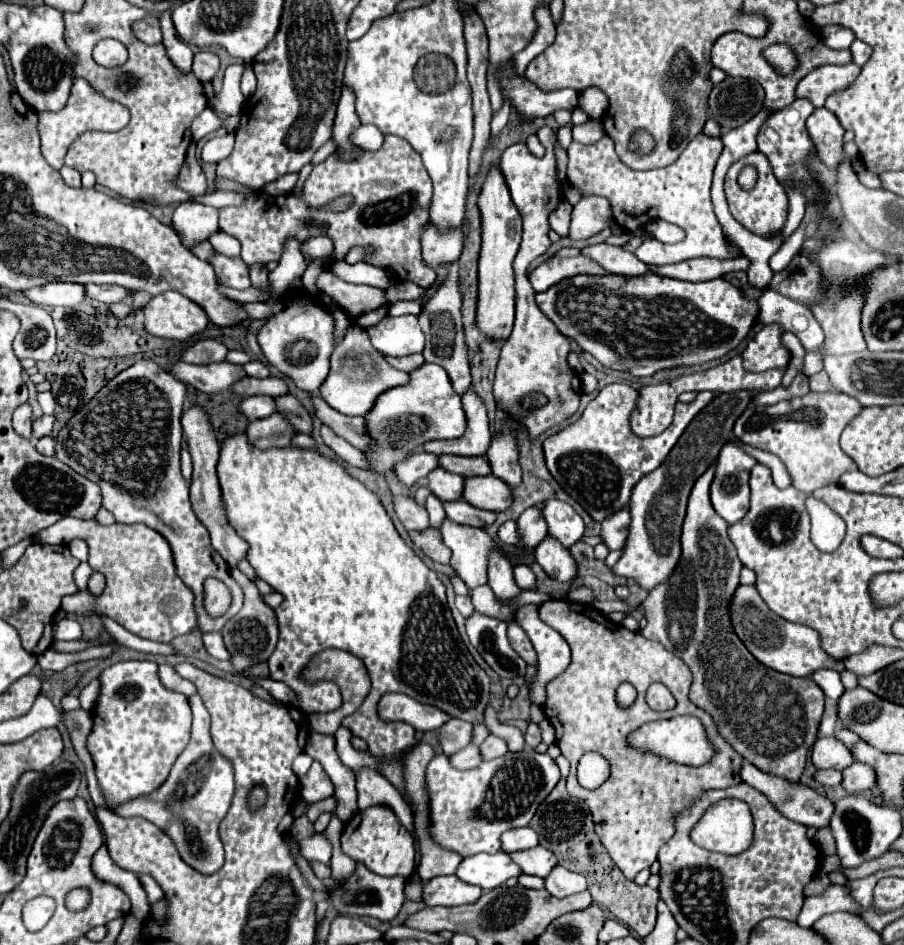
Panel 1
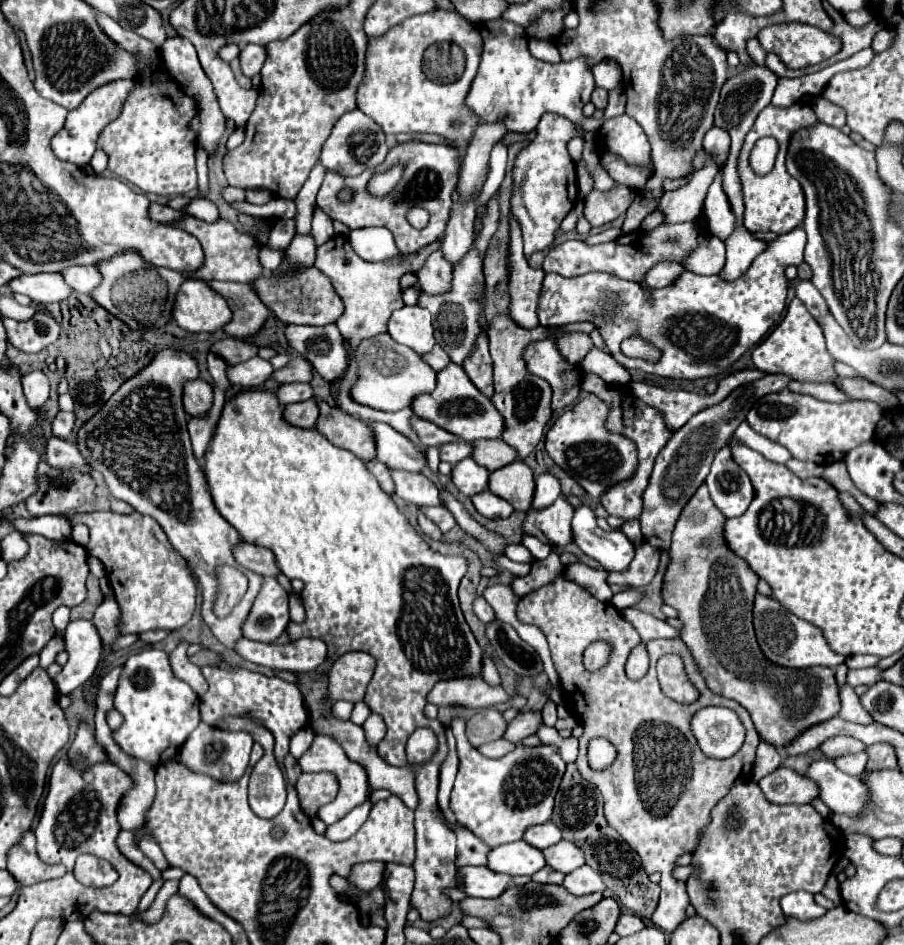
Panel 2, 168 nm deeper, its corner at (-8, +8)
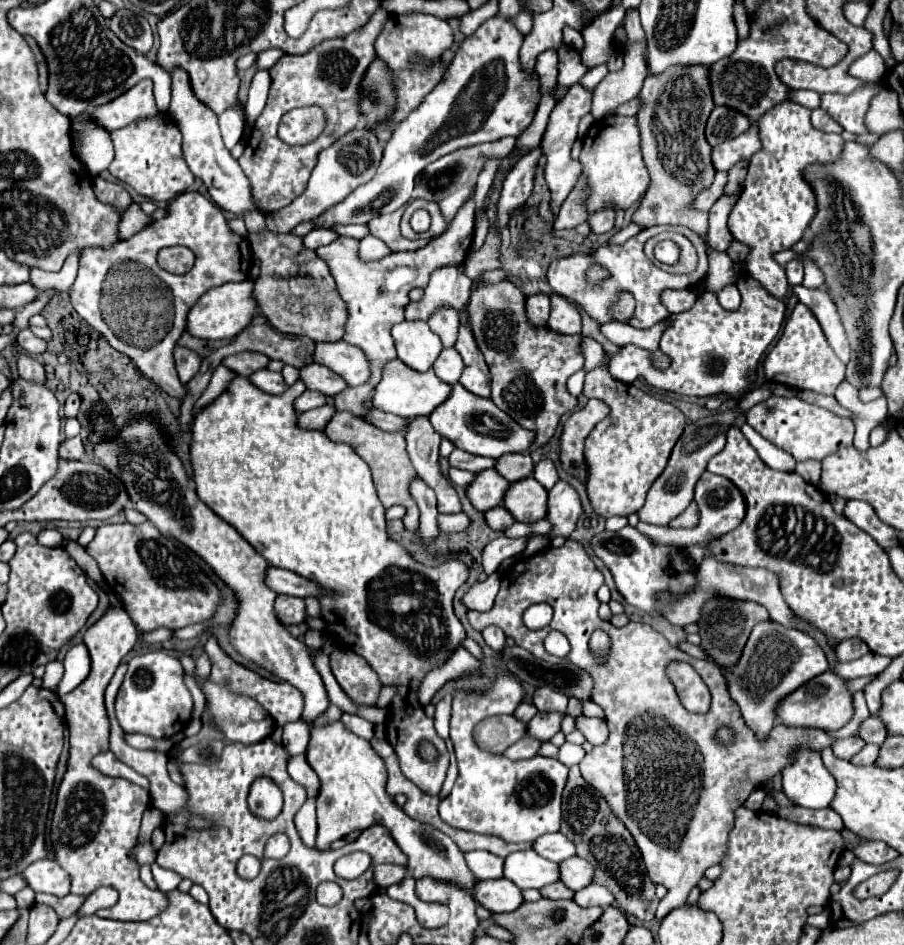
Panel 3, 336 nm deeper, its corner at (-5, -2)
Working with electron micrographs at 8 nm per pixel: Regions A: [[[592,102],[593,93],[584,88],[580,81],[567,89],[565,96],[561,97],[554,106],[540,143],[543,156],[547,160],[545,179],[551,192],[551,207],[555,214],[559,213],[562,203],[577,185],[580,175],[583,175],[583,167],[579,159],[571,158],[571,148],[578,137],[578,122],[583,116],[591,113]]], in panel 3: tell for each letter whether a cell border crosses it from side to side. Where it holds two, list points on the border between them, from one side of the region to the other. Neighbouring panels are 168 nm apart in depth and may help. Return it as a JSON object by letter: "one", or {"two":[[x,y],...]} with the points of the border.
{"A":"one"}

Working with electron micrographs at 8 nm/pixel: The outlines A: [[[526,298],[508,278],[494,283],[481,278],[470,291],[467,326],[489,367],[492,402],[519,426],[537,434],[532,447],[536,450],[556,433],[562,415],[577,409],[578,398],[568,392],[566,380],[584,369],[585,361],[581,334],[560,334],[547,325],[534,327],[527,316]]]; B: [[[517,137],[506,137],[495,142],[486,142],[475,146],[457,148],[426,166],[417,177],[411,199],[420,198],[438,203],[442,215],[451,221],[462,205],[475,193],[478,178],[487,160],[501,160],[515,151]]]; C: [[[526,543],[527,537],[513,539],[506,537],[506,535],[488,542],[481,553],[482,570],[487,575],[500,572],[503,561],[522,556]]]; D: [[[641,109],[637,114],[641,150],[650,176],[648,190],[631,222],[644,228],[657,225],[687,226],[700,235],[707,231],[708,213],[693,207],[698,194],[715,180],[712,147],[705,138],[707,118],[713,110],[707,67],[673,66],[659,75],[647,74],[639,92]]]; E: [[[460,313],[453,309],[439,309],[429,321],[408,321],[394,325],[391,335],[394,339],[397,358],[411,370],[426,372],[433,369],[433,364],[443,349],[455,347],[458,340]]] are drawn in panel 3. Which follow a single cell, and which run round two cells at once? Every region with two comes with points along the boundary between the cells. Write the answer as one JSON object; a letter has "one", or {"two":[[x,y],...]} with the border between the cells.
{"A":"one","B":"one","C":"one","D":"one","E":{"two":[[427,322],[429,329],[439,339],[443,348]]}}

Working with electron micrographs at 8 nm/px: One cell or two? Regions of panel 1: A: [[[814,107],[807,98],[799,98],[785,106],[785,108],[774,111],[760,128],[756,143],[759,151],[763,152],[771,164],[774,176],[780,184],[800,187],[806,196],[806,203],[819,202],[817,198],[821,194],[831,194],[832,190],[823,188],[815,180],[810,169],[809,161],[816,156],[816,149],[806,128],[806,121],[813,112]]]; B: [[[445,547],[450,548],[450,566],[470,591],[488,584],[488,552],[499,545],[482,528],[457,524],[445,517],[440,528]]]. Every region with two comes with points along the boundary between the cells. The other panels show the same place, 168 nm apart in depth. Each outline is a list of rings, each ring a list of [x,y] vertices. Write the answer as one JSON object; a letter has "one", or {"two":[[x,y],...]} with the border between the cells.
{"A":"one","B":"one"}

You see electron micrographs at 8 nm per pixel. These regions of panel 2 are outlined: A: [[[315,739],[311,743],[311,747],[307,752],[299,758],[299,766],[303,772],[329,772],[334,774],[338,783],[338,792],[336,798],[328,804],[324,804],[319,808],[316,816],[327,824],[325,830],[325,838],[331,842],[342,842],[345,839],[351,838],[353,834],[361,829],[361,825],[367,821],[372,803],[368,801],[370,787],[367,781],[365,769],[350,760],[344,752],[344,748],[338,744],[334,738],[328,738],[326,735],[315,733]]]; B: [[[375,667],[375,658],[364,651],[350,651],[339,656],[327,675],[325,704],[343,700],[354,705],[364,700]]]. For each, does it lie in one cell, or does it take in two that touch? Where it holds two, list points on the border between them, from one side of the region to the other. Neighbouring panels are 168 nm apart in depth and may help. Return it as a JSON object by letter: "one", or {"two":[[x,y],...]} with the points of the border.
{"A":{"two":[[367,801],[358,803],[337,821],[327,825]]},"B":"one"}

